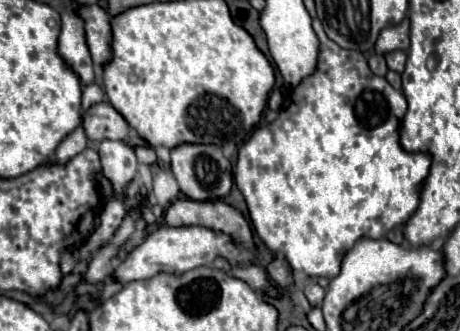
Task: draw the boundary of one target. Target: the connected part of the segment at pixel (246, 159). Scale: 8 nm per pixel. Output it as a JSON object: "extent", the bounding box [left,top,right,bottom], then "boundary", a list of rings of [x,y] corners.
{"extent":[234,17,432,279],"boundary":[[[317,17],[312,27],[320,39],[316,73],[292,89],[274,121],[274,133],[272,123],[258,127],[250,141],[240,147],[234,177],[248,203],[252,225],[266,247],[274,253],[284,253],[294,271],[308,277],[334,279],[340,273],[342,257],[358,239],[380,239],[412,217],[432,159],[426,151],[408,153],[400,145],[400,123],[406,113],[404,93],[394,89],[384,77],[374,75],[360,51],[342,49],[330,41]]]}

